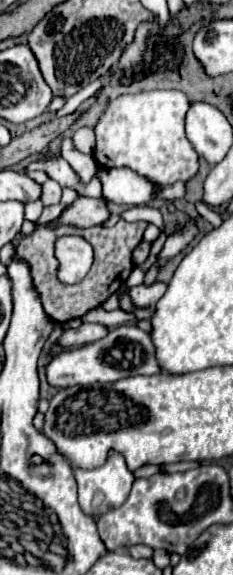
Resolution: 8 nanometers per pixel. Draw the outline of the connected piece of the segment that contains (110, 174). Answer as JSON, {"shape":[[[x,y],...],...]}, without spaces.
{"shape":[[[104,167],[96,169],[96,177],[102,183],[104,199],[120,205],[146,205],[154,199],[154,183],[136,175],[128,167],[116,167],[112,171],[104,171]]]}

